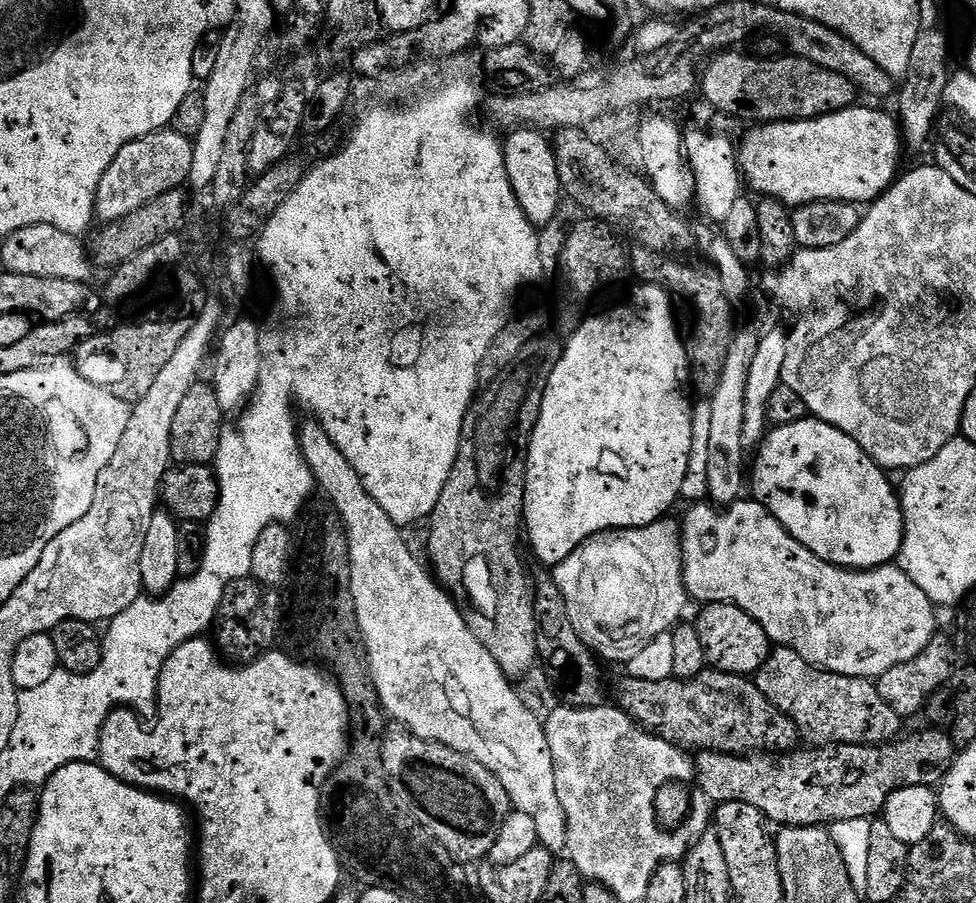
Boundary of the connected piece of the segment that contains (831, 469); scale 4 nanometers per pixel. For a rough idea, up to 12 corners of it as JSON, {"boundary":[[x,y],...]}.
{"boundary":[[773,427],[751,495],[828,564],[883,568],[904,515],[845,432]]}

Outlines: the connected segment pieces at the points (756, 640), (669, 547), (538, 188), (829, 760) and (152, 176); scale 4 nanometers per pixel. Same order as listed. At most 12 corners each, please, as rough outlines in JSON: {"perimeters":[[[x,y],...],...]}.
{"perimeters":[[[737,604],[694,623],[715,671],[751,677],[774,645]],[[681,525],[555,565],[578,638],[620,666],[681,623]],[[534,128],[507,133],[506,174],[533,226],[550,223],[562,189],[556,150]],[[944,730],[886,744],[699,752],[695,785],[785,828],[871,821],[932,788]],[[170,126],[118,150],[96,216],[121,220],[187,181],[192,140]]]}

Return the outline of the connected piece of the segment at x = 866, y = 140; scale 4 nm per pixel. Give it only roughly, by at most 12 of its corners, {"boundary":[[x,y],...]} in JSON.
{"boundary":[[895,115],[760,124],[739,170],[785,206],[867,205],[897,179]]}

